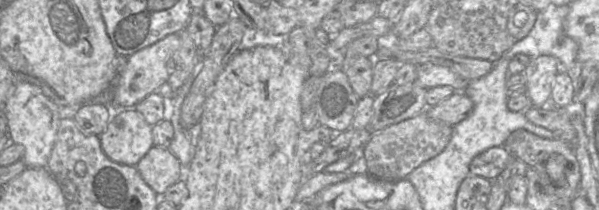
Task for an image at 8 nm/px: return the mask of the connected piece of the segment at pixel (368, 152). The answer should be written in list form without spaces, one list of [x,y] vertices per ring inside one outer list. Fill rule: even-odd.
[[[427,109],[407,120],[390,125],[372,134],[363,148],[363,157],[367,163],[368,175],[385,181],[399,181],[405,179],[414,169],[426,161],[439,155],[451,139],[453,126],[435,120],[428,115]]]

